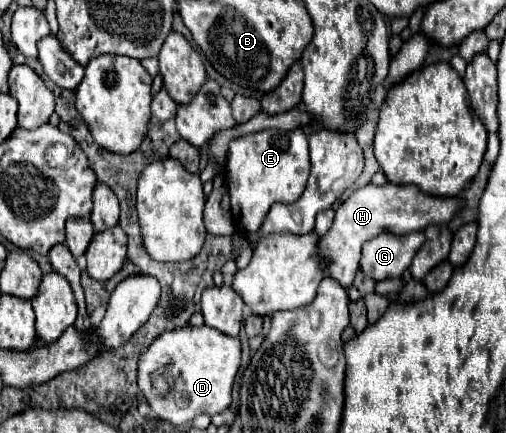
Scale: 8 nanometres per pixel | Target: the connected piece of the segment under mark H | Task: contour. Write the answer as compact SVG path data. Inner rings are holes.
M391 182L383 186L367 184L355 190L339 206L331 230L321 238L319 252L323 258L329 260L327 274L333 280L337 280L343 288L349 288L359 270L363 242L381 232L403 236L409 232L423 232L431 224L445 224L445 222L449 224L463 206L465 206L463 196L433 196L417 190L415 186L397 186Z

